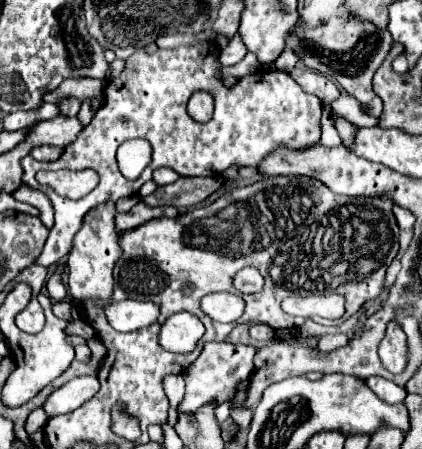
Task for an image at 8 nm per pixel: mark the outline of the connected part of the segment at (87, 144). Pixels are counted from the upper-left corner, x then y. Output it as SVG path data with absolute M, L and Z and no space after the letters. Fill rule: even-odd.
M210 42L196 44L196 46L190 46L190 48L180 46L180 48L174 48L174 50L158 50L154 54L146 54L144 50L134 52L126 60L126 68L120 74L120 78L110 80L108 88L104 90L106 102L98 108L96 118L78 134L78 138L72 144L68 144L64 148L62 156L56 162L36 162L34 158L24 158L22 160L22 168L24 168L22 182L30 188L42 190L50 198L50 202L54 206L54 214L56 214L54 228L50 230L46 246L44 246L42 254L38 256L36 264L42 264L42 266L56 264L62 256L66 256L70 252L72 240L74 240L76 232L82 228L82 220L84 220L86 212L90 212L90 208L94 208L98 204L104 204L104 202L116 202L118 198L124 198L124 196L134 196L140 190L140 186L150 180L152 172L160 166L168 166L168 168L176 170L180 176L220 176L230 166L258 166L258 162L280 144L286 144L290 148L302 148L302 146L314 144L318 140L320 100L314 94L304 92L292 80L290 74L280 72L280 70L260 70L260 73L250 74L248 77L244 76L243 86L226 88L216 78L218 70L220 70L218 52L216 52L214 44L210 44ZM194 90L210 90L214 94L216 116L212 120L208 120L206 124L200 124L200 122L192 120L186 112L186 104L188 104ZM130 138L148 140L152 150L154 150L152 160L150 160L150 172L142 172L138 180L126 180L122 176L122 172L118 170L118 162L116 162L118 146L124 140L130 140ZM60 168L64 168L64 170L92 168L94 172L98 172L100 182L92 190L92 194L88 194L86 198L80 198L80 200L60 198L54 190L50 190L48 186L40 186L34 178L38 170L60 170Z

